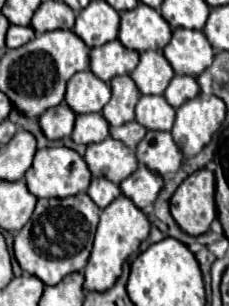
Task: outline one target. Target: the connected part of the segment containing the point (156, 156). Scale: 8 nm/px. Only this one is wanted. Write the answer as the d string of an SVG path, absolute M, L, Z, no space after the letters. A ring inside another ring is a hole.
M148 131L136 147L136 157L138 163L142 163L160 177L176 173L184 161L184 155L174 143L172 135L164 131Z

